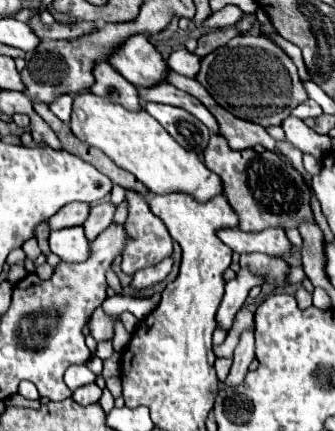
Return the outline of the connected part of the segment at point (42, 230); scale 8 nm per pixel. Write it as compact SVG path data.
M41 222L41 224L35 228L35 238L37 238L39 248L43 250L43 254L51 252L48 244L49 224L47 224L47 222Z

